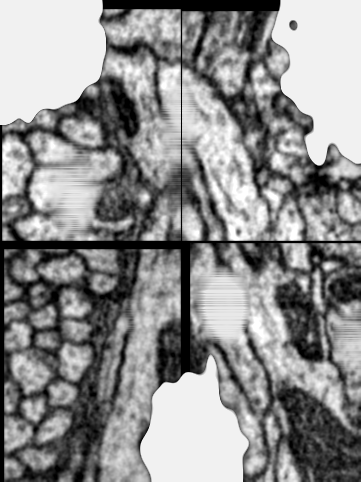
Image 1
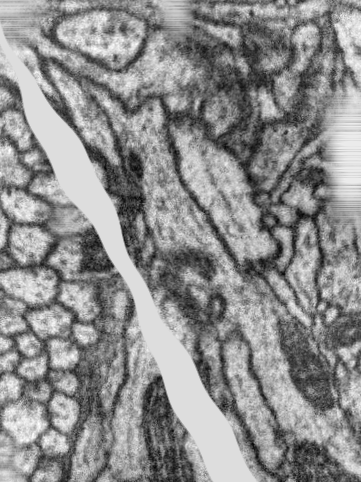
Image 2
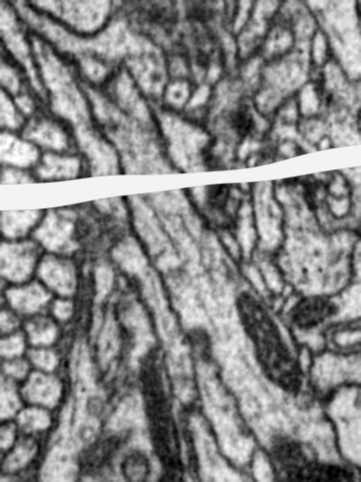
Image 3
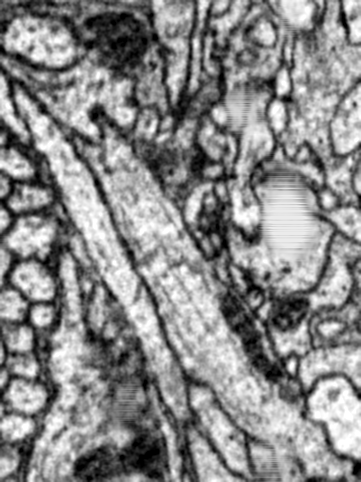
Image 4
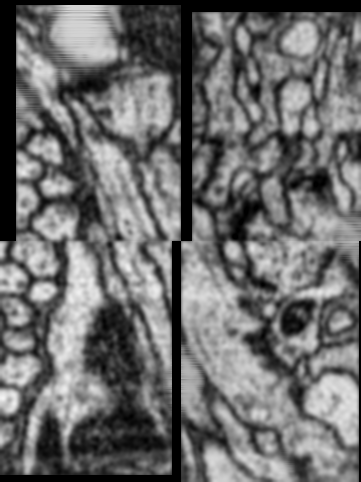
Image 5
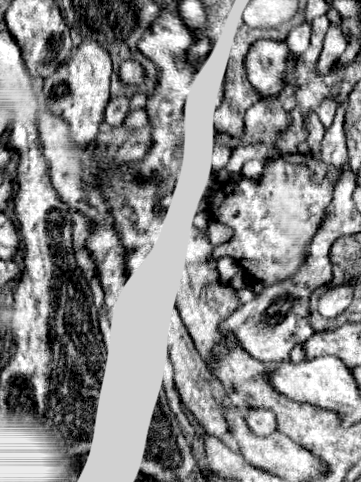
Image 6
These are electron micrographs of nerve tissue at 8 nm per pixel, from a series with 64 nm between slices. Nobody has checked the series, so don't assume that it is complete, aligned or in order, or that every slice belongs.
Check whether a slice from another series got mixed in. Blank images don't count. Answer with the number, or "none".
none

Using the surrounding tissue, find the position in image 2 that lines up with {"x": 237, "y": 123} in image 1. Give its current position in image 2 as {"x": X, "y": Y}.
{"x": 244, "y": 163}

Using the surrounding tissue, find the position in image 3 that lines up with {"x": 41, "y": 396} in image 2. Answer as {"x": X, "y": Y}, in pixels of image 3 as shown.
{"x": 24, "y": 373}

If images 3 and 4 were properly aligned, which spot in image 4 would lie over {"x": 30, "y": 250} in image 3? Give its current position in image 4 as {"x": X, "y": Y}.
{"x": 10, "y": 256}

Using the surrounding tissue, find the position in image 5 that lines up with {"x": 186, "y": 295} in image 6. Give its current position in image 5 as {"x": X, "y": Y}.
{"x": 190, "y": 308}

